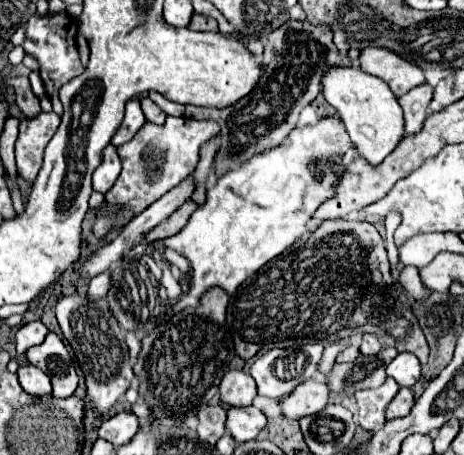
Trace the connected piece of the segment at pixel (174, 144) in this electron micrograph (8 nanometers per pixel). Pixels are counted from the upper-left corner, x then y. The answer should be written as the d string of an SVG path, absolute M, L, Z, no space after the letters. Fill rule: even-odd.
M168 116L164 124L146 122L136 136L118 148L122 158L122 174L116 184L106 192L106 202L110 206L130 206L132 212L140 212L148 208L154 200L166 194L170 188L180 184L186 176L190 176L198 164L200 146L218 136L220 128L212 120L194 120L188 116Z

